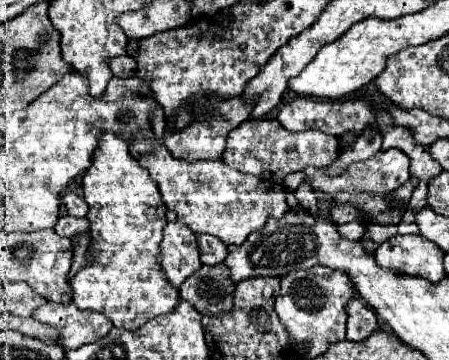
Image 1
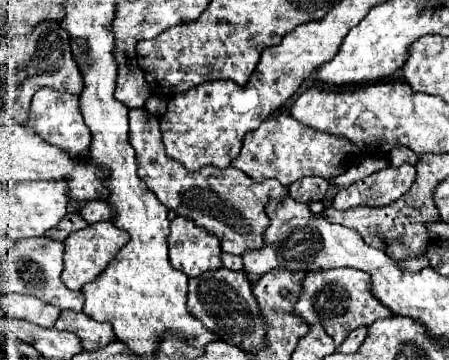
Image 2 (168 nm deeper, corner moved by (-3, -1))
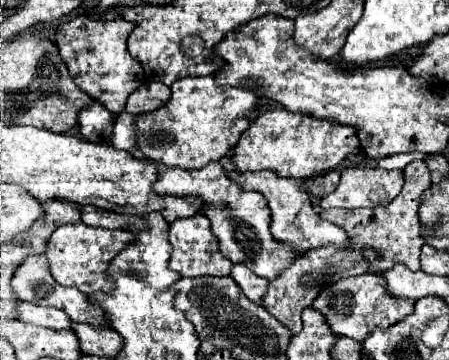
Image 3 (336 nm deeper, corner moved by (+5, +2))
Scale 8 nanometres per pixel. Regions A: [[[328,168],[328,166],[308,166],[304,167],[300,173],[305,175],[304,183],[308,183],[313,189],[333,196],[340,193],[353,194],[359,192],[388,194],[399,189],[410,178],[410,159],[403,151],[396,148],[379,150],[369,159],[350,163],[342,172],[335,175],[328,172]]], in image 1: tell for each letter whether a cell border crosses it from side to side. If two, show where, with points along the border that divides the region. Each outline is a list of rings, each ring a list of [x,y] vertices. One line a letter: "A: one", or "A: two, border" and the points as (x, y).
A: one

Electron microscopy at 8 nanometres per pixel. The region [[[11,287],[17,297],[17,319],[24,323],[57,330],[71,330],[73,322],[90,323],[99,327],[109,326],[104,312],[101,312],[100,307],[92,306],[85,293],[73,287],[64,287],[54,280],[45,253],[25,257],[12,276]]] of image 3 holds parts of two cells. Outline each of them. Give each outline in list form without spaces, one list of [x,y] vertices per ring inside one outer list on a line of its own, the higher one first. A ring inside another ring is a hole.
[[[45,253],[30,254],[25,257],[24,262],[18,265],[14,276],[12,276],[11,287],[17,300],[31,301],[31,303],[44,307],[61,309],[61,311],[68,314],[72,322],[90,323],[99,327],[109,326],[109,322],[105,320],[104,312],[101,312],[100,307],[92,306],[88,302],[88,296],[85,293],[77,291],[73,287],[64,287],[64,285],[60,285],[54,280],[50,269],[50,262],[48,262]]]
[[[17,300],[17,319],[37,327],[50,329],[71,330],[73,323],[68,314],[55,309],[55,307],[44,307],[31,303],[31,301]]]

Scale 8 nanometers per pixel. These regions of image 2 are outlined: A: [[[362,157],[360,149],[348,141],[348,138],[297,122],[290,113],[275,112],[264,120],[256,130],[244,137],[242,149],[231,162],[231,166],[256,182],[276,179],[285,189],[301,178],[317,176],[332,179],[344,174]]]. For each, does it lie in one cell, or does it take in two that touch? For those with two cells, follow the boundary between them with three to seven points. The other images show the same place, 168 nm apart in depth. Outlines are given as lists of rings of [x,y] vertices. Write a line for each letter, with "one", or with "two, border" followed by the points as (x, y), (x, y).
A: one

